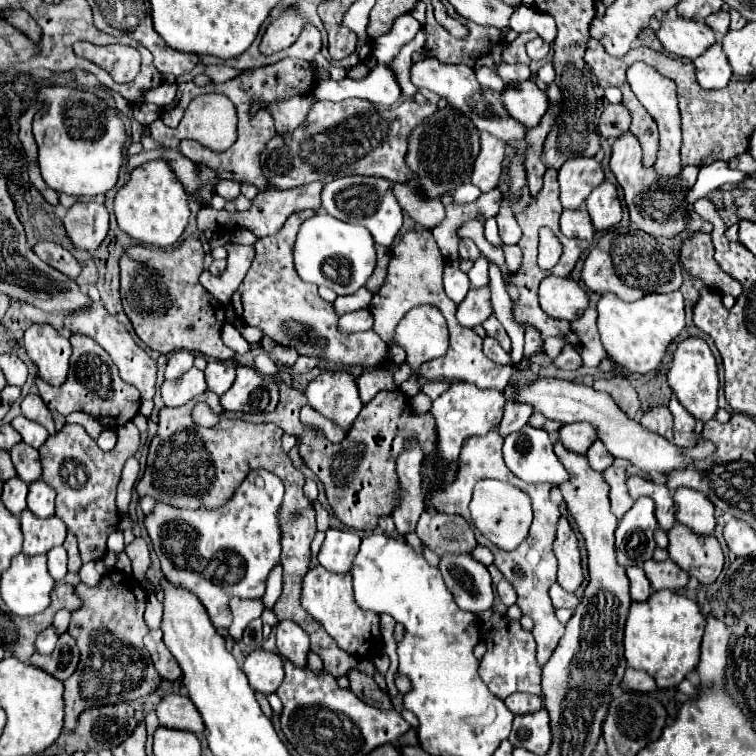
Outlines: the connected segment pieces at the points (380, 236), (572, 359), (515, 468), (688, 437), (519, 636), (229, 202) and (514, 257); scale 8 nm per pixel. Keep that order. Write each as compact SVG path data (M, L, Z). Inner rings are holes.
M345 176L339 178L323 188L323 208L333 216L341 218L345 222L355 222L365 226L373 238L375 244L381 246L391 246L401 224L403 224L403 212L399 202L395 200L393 194L393 184L387 178L377 178L377 176Z
M565 344L563 352L553 360L553 364L561 370L577 370L583 362L581 362L581 356L577 354L577 350L573 350L573 346Z
M527 424L521 430L509 434L503 444L503 458L505 458L507 468L523 482L529 482L529 484L547 482L547 484L559 486L569 480L569 472L565 470L565 466L559 462L559 458L553 452L551 436L541 428L533 428Z
M671 396L671 402L667 406L675 418L673 426L673 436L677 446L693 446L693 428L695 428L695 418L679 404L675 396Z
M493 612L493 616L483 624L483 640L487 646L487 652L481 660L479 676L485 682L485 686L501 700L505 700L513 692L531 692L531 694L543 694L541 692L541 666L535 658L535 640L531 632L523 630L519 620L509 620L507 616L499 616L499 612Z
M221 180L219 182L219 188L217 188L217 194L221 198L225 198L225 210L229 214L237 214L237 208L235 208L235 198L241 196L241 184L239 182L229 182L229 180Z
M517 245L502 246L505 262L509 270L514 273L519 270L522 263L522 251Z

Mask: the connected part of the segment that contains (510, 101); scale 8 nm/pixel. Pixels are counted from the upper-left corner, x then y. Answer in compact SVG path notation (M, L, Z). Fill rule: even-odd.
M533 80L519 82L517 86L505 86L501 92L501 102L505 110L527 128L537 126L549 106L545 92L539 90Z

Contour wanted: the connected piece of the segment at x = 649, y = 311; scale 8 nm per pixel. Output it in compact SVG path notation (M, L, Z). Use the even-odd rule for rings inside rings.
M603 294L599 304L599 334L607 354L629 372L647 374L655 370L667 352L667 346L679 336L685 326L683 294L647 294L637 302L623 302L615 294Z

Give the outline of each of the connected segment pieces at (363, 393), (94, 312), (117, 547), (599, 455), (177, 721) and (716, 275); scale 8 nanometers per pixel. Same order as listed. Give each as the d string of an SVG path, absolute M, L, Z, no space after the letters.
M365 370L361 376L359 376L359 380L357 380L357 384L359 384L359 396L361 396L361 400L367 404L377 392L381 392L381 390L397 390L397 386L395 386L395 382L393 382L393 374L389 372L389 370L373 370L373 372L369 372L369 370Z
M93 306L89 310L81 310L77 314L67 316L65 318L65 328L97 340L97 344L101 344L107 350L107 354L113 358L113 362L117 364L119 376L125 382L131 382L131 386L135 386L141 392L143 400L151 400L155 396L155 374L157 374L155 360L131 338L127 328L123 324L119 324L103 306Z
M115 530L111 536L109 536L109 542L107 542L107 546L109 546L109 550L111 552L117 552L117 554L121 554L123 550L125 550L125 546L123 546L123 530Z
M601 440L593 442L593 446L587 450L587 456L589 456L589 464L593 470L597 472L605 472L611 464L613 464L613 456L609 454L609 450L605 450L605 444Z
M179 694L165 696L157 706L157 716L159 716L161 726L165 728L189 730L195 734L205 732L203 718L187 696L179 696Z
M693 234L681 250L681 262L689 270L689 274L701 278L711 290L719 294L741 294L741 284L725 274L713 258L713 242L709 234Z

